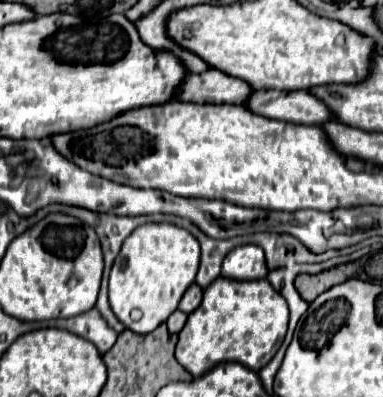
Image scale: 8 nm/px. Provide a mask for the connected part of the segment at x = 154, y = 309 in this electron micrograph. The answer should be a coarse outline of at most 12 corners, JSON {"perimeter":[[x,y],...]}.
{"perimeter":[[139,226],[115,258],[109,304],[153,332],[195,282],[199,242]]}

